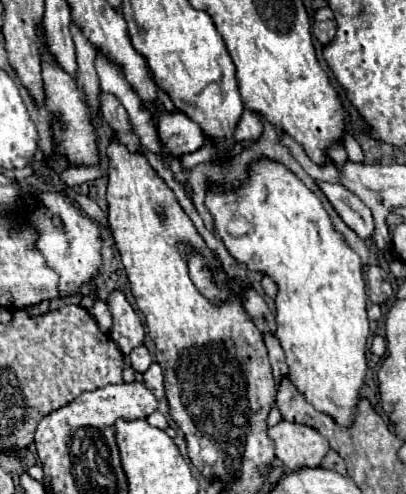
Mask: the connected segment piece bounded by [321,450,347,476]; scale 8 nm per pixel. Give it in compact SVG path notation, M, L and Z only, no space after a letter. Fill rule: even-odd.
M329 450L329 454L323 458L321 468L325 468L325 470L335 470L335 472L337 472L337 474L341 474L341 476L345 476L345 474L347 474L347 472L345 472L343 458L341 458L337 452L333 452L333 450Z

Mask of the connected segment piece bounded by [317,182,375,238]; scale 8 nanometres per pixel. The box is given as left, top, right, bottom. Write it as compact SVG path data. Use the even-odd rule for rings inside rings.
M317 182L317 186L323 190L327 200L333 204L335 212L341 216L341 220L361 238L369 238L375 230L371 210L345 186L341 184L329 184L329 182Z

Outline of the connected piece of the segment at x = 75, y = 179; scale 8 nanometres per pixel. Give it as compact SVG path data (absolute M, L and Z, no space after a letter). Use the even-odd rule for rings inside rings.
M98 166L92 167L69 167L60 173L60 178L69 187L97 179L107 174L108 170L102 171Z

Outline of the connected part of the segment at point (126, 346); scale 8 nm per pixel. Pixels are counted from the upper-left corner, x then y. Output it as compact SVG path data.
M113 292L107 300L109 310L113 314L113 328L111 328L111 338L115 340L115 344L119 344L123 354L129 354L133 348L141 346L145 340L145 330L143 324L139 320L139 316L135 314L135 310L131 308L131 304L127 302L123 292Z

